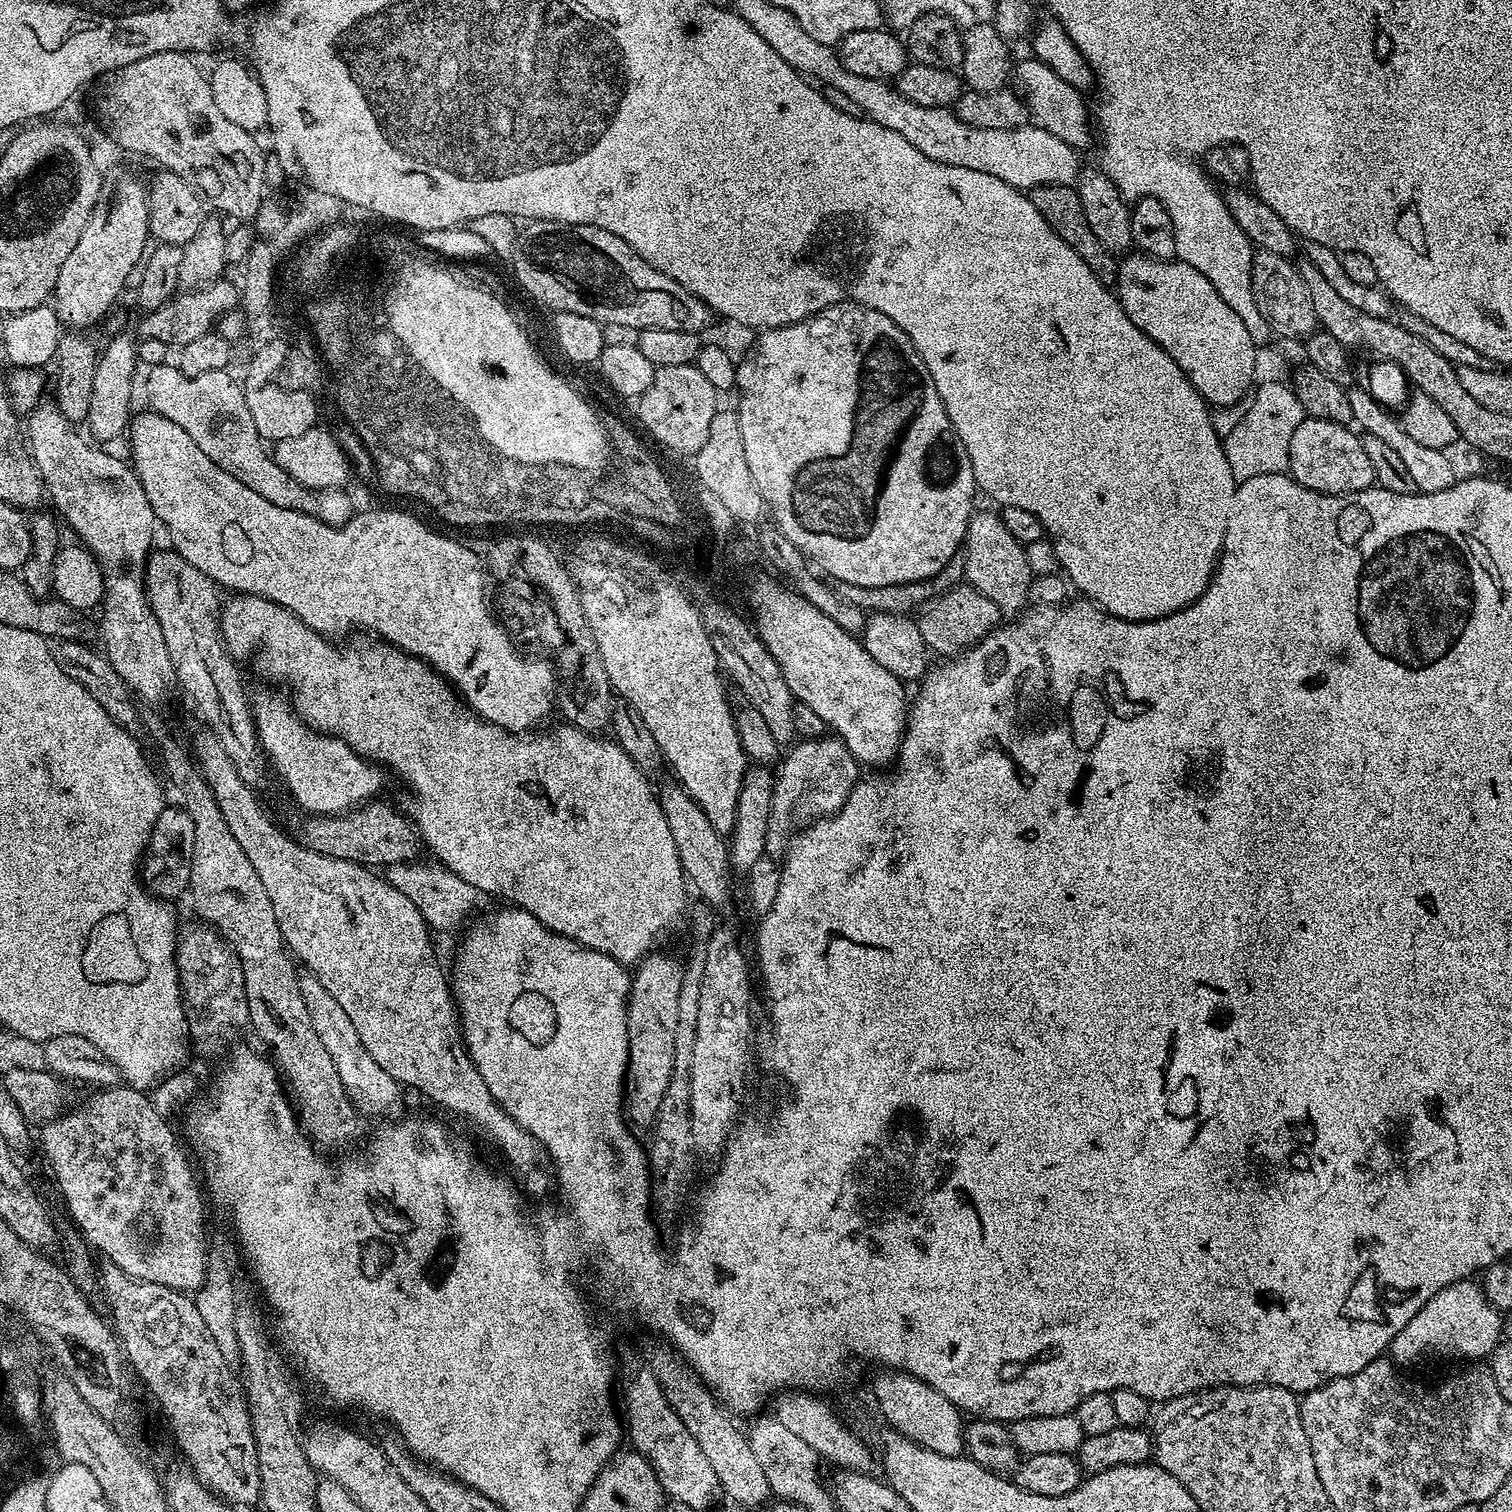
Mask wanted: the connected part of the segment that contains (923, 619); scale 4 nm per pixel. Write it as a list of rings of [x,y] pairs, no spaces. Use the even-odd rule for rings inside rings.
[[[957,586],[933,599],[919,613],[916,625],[928,649],[935,655],[937,652],[940,658],[951,658],[961,655],[973,644],[978,643],[987,632],[997,627],[1001,620],[1002,613],[999,606],[986,598],[985,594],[969,586]]]

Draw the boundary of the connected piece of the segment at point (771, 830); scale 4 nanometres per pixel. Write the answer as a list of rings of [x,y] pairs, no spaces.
[[[843,742],[800,743],[791,749],[793,752],[785,758],[784,765],[780,768],[780,776],[778,772],[775,777],[776,788],[772,792],[772,820],[768,824],[766,849],[769,857],[778,855],[780,851],[781,855],[789,847],[790,837],[801,826],[836,815],[849,803],[848,795],[857,791],[862,776],[861,765]]]

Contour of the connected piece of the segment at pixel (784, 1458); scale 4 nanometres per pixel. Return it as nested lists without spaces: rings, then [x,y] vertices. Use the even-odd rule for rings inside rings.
[[[771,1415],[764,1416],[750,1431],[754,1458],[764,1471],[764,1477],[768,1483],[771,1495],[780,1500],[793,1502],[811,1501],[811,1496],[820,1492],[820,1480],[816,1477],[816,1463],[818,1457],[816,1451],[802,1440],[798,1434],[786,1430],[782,1422]],[[769,1416],[769,1417],[768,1417]]]

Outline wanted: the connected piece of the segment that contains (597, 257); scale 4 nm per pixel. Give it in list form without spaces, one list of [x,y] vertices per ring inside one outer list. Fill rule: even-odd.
[[[533,220],[525,223],[519,229],[516,238],[516,253],[512,256],[510,267],[516,271],[516,280],[537,300],[540,304],[552,308],[556,312],[573,312],[574,314],[582,314],[591,320],[597,320],[600,324],[609,324],[610,322],[618,322],[621,326],[634,326],[635,328],[657,328],[658,330],[686,330],[697,334],[707,333],[708,329],[714,323],[714,313],[712,307],[702,302],[702,298],[698,298],[688,288],[683,288],[674,278],[666,278],[666,274],[662,274],[662,270],[658,270],[654,266],[650,266],[650,262],[646,262],[635,252],[630,246],[626,246],[626,242],[622,242],[622,238],[618,238],[618,234],[610,234],[610,230],[602,230],[593,224],[563,224],[557,220]]]

